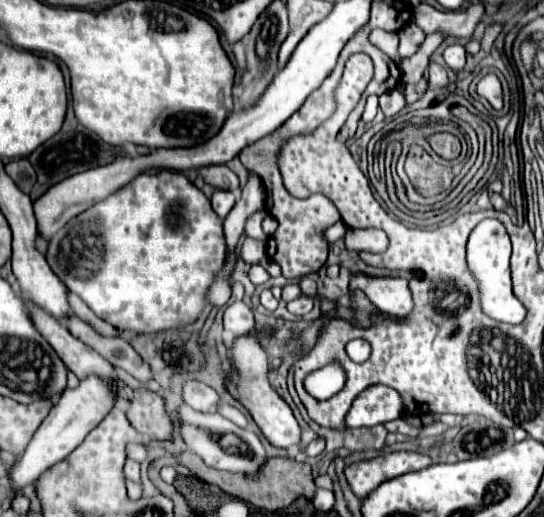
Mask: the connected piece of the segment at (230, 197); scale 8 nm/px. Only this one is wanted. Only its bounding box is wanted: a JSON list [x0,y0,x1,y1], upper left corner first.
[212,190,236,220]

